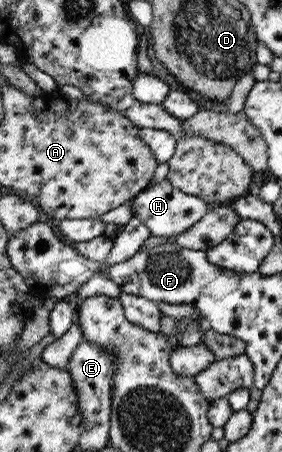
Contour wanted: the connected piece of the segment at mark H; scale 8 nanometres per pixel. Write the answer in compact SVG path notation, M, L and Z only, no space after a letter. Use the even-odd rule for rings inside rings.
M163 179L143 189L131 202L131 216L138 218L149 230L150 234L158 237L178 235L191 224L196 223L212 207L195 196L189 196L175 190L169 181Z

